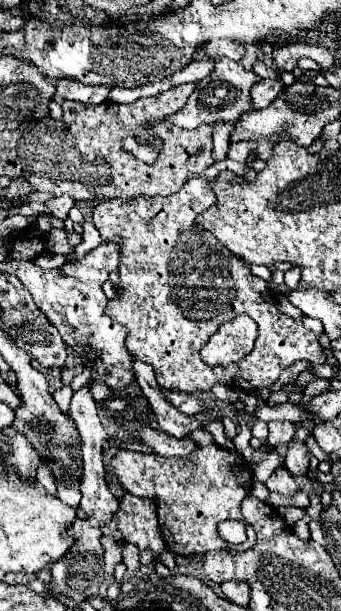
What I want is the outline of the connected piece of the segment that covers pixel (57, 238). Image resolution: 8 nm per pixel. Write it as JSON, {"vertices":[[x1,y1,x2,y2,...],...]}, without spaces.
{"vertices":[[53,228,45,243,45,248,52,254,74,255,74,246,69,244,64,229]]}

